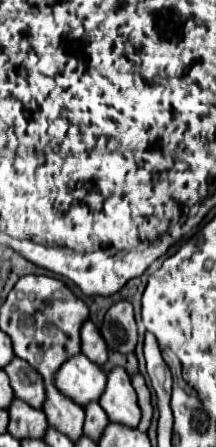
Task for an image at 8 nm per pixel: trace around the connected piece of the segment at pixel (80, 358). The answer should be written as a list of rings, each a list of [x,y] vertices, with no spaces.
[[[78,354],[60,366],[54,376],[54,386],[60,394],[84,408],[100,398],[106,388],[106,374],[84,354]]]

